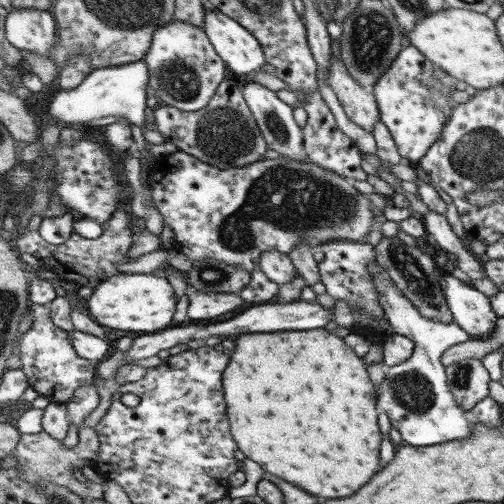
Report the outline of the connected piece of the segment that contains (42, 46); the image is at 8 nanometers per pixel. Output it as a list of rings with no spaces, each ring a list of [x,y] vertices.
[[[17,9],[8,15],[5,31],[17,49],[49,59],[51,47],[57,43],[58,23],[51,9]]]

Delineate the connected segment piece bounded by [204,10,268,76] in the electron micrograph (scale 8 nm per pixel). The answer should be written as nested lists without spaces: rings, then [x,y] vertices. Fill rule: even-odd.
[[[221,10],[206,14],[204,30],[228,68],[236,76],[259,74],[268,62],[258,38]]]

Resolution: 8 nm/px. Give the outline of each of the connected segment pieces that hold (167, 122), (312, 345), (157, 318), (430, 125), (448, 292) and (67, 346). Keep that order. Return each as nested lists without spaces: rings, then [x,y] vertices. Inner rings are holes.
[[[225,79],[210,104],[201,111],[184,112],[173,106],[161,105],[151,113],[151,121],[152,127],[179,150],[222,169],[253,164],[265,158],[265,152],[270,152],[270,145],[247,105],[244,84],[239,79]]]
[[[323,328],[311,330],[301,330],[301,332],[275,332],[275,334],[243,334],[237,338],[235,342],[235,352],[231,356],[231,366],[227,366],[223,373],[223,390],[226,393],[226,401],[228,406],[228,415],[230,416],[230,425],[234,439],[239,445],[240,457],[251,459],[259,465],[263,470],[275,474],[275,476],[283,476],[285,480],[293,482],[295,486],[299,486],[301,490],[305,488],[309,494],[313,496],[321,496],[321,498],[343,498],[343,496],[351,496],[359,486],[363,486],[377,470],[379,470],[379,448],[382,435],[379,432],[376,423],[376,394],[371,384],[371,380],[367,375],[365,365],[352,350],[344,343],[341,337],[337,337]]]
[[[153,272],[149,274],[122,273],[98,284],[85,303],[87,312],[101,326],[125,332],[156,333],[174,324],[177,296],[169,280]]]
[[[411,45],[401,48],[375,81],[371,91],[380,122],[386,126],[404,162],[419,161],[438,139],[454,107],[448,92],[454,89],[455,82],[455,78],[445,74]]]
[[[443,273],[442,279],[443,294],[452,314],[452,322],[471,338],[486,337],[493,330],[497,318],[488,297],[450,273]]]
[[[34,306],[32,325],[22,335],[17,349],[23,361],[22,368],[29,377],[30,386],[43,396],[59,403],[68,403],[74,398],[78,388],[93,384],[97,375],[98,365],[78,355],[69,337],[68,330],[59,328],[51,318],[51,309],[47,306]]]

